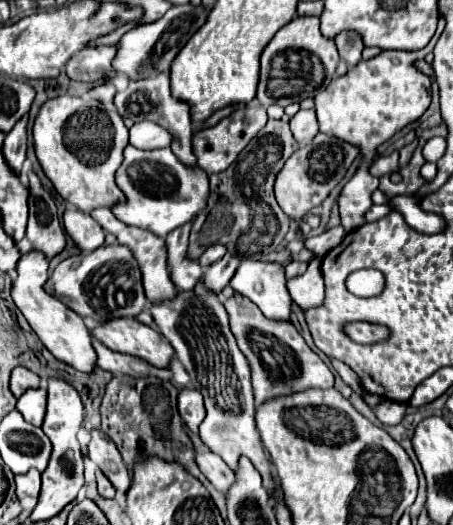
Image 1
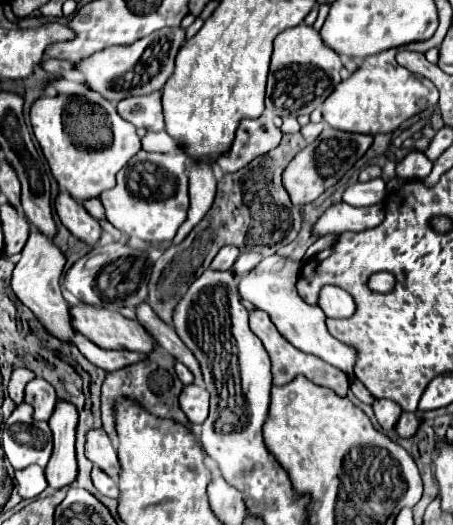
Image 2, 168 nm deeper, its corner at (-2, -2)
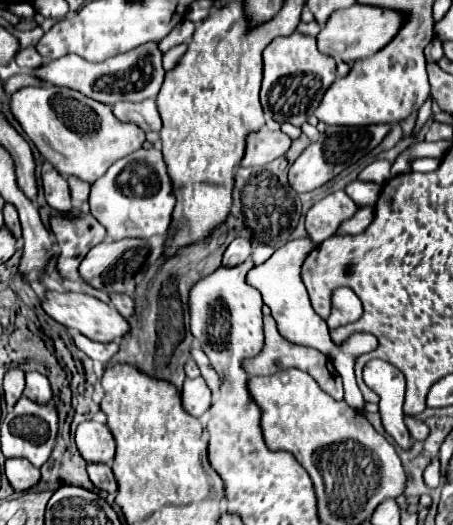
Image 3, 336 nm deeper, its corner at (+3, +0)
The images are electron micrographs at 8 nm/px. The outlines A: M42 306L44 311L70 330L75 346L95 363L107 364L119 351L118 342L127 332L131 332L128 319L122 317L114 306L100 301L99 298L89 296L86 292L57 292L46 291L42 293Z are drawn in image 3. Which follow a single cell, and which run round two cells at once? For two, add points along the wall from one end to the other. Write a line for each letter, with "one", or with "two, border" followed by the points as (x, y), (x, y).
A: two, border (70, 330), (76, 329), (88, 339), (93, 339), (99, 343), (117, 342)

